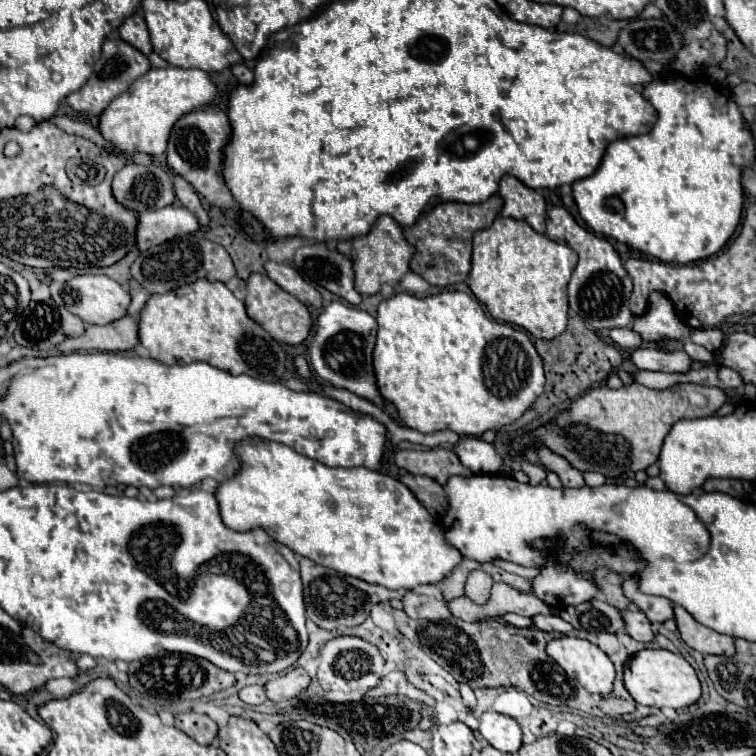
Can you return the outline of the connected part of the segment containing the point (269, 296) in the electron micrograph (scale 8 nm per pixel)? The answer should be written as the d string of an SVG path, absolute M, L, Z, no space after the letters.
M254 272L246 280L246 312L274 340L280 340L284 344L300 344L306 340L306 336L312 330L312 318L310 318L308 308L298 298L294 298L292 294L282 290L276 282L272 282L266 274Z

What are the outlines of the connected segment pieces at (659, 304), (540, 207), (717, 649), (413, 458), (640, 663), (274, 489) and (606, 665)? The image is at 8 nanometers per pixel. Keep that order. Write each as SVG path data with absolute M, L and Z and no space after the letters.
M652 292L648 298L648 310L644 316L636 316L632 330L642 336L644 342L682 340L690 336L690 328L676 316L674 304L662 292Z
M502 176L500 180L500 196L504 198L504 206L502 206L502 216L514 218L514 220L524 220L528 222L538 234L546 232L546 202L544 198L524 186L518 178L514 176Z
M674 606L674 620L676 620L682 640L690 648L694 648L702 654L722 654L722 656L734 654L734 640L730 636L714 632L702 624L698 624L682 606Z
M446 448L434 450L398 450L396 466L416 476L428 476L438 484L446 484L448 476L470 476L472 472L460 462L460 458Z
M644 648L630 658L630 662L624 666L624 686L638 704L656 706L656 708L664 708L664 706L676 710L686 708L698 702L702 694L700 680L694 668L680 654L668 650L654 650L654 648Z
M244 438L234 448L240 470L216 488L222 522L234 532L264 528L276 542L286 544L300 556L332 568L340 574L380 584L390 590L412 590L420 584L436 584L460 560L460 552L444 542L444 532L416 496L396 478L366 468L330 468L298 454L280 442Z
M560 636L546 644L546 654L564 668L568 680L580 682L588 692L608 694L612 690L614 666L596 644L574 636Z

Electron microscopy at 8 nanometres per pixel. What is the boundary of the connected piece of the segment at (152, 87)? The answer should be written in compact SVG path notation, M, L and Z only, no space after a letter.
M150 68L132 86L114 98L100 114L98 130L114 146L116 154L142 152L148 156L162 156L166 152L172 124L200 106L206 106L216 96L216 86L210 76L198 68Z

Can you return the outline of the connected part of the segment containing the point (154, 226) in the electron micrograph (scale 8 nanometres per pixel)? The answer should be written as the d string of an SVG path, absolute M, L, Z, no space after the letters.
M172 204L168 208L160 208L156 212L142 212L138 216L136 244L138 250L148 250L156 244L162 244L164 240L190 234L194 230L198 230L196 216L188 208Z

